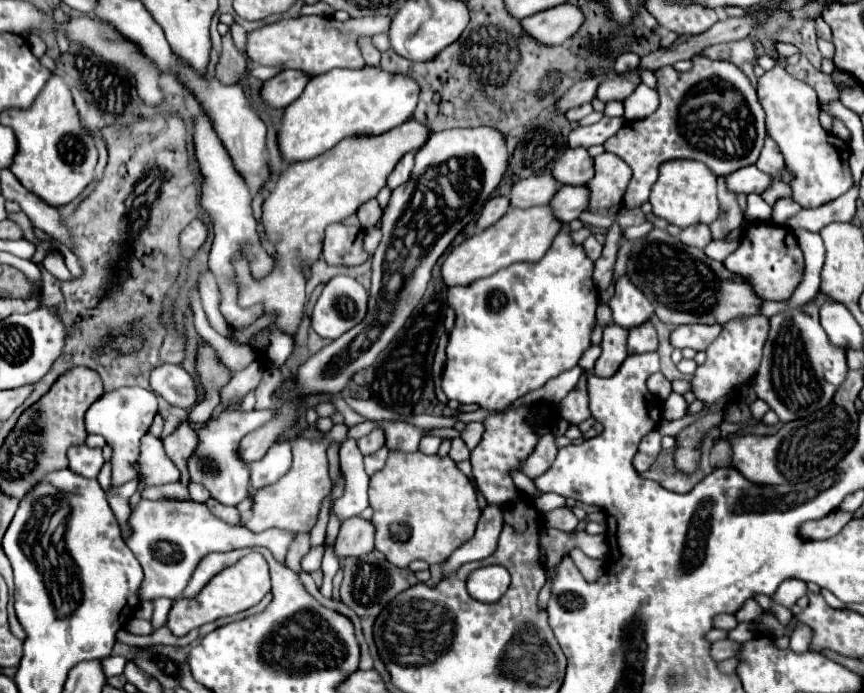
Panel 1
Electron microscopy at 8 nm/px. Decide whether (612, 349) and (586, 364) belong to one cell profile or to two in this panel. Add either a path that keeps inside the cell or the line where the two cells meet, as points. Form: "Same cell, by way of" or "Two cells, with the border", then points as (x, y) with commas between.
Two cells, with the border (593, 372), (595, 369), (595, 364), (597, 363), (599, 356), (601, 356), (602, 354), (602, 348), (600, 345)

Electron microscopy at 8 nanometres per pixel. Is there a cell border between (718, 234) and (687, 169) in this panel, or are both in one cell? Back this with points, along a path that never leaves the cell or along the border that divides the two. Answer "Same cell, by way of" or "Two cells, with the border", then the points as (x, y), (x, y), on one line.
Two cells, with the border (710, 227), (713, 225), (713, 222), (717, 221), (720, 212), (720, 204), (718, 199), (718, 177)

